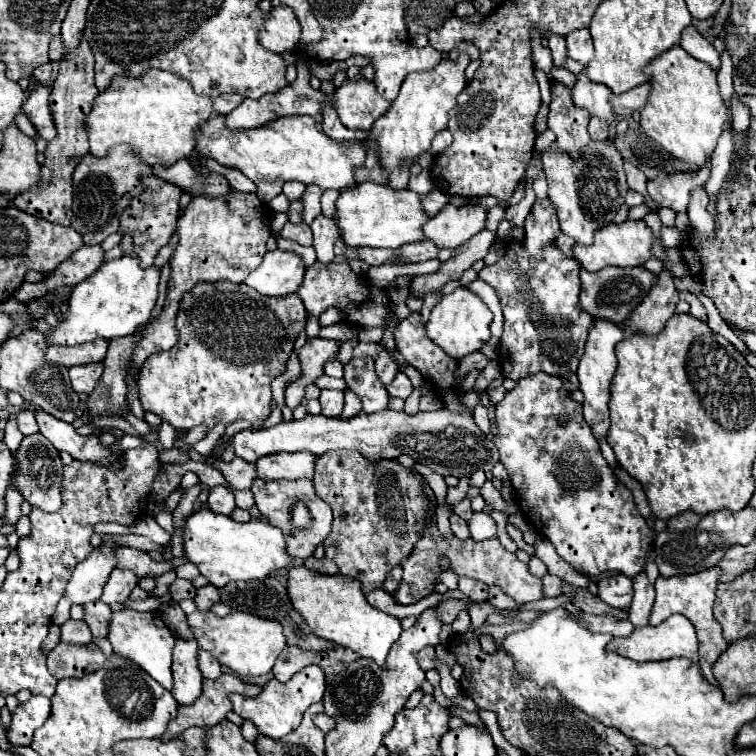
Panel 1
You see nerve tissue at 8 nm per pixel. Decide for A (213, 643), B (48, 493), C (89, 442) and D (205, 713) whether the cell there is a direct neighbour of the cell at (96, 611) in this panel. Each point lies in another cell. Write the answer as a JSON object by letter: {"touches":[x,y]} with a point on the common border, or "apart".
{"A":"apart","B":"apart","C":"apart","D":"apart"}

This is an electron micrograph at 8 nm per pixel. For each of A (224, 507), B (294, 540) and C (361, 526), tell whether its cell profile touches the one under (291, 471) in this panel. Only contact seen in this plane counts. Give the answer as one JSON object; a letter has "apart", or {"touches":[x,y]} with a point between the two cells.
{"A":"apart","B":{"touches":[282,478]},"C":{"touches":[313,467]}}

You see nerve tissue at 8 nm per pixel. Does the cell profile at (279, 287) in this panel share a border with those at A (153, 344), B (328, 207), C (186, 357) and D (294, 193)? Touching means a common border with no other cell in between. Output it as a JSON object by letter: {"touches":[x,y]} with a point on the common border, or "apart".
{"A":{"touches":[255,267]},"B":"apart","C":{"touches":[267,295]},"D":"apart"}

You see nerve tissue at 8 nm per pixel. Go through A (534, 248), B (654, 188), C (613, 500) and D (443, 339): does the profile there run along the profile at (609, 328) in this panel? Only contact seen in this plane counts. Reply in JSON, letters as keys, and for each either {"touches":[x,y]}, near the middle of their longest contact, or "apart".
{"A":"apart","B":"apart","C":{"touches":[588,424]},"D":"apart"}

